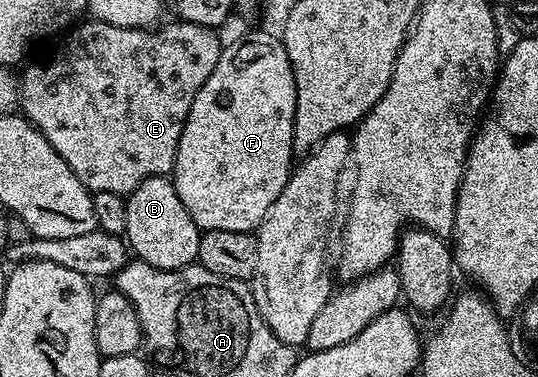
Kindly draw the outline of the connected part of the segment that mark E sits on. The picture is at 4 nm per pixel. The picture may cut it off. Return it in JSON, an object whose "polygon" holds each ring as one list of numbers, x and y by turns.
{"polygon":[[97,21,89,22,79,22,65,36,67,39,51,55,36,60,26,72,21,72,22,105,20,111,48,141,48,145,52,145,52,149,56,149,56,153,60,153,60,157,64,157,68,169,72,169,72,173,76,173,76,177,80,177,80,181,89,191,92,193,95,191,116,193,125,197,132,194,136,187,148,177,169,176,173,172,176,149,180,145,180,133,184,129,184,121,188,121,188,109,192,109,192,101,196,101,196,93,200,93,200,85,204,85,204,81,208,81,208,77,212,77,212,69,216,69,216,61,220,61,220,53,224,43,223,40,220,41,214,36,217,35,215,28,195,23,173,21,174,23,168,24,167,27,143,29,108,25]]}

